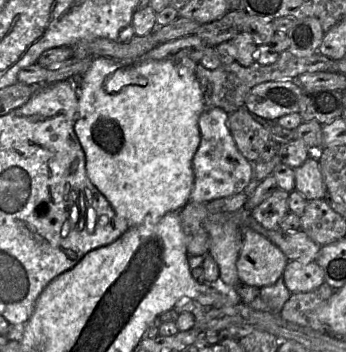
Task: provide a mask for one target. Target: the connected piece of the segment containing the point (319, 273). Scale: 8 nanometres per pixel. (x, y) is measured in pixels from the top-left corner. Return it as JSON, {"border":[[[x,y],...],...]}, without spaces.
{"border":[[[289,261],[282,279],[292,294],[311,292],[325,282],[323,271],[315,261]]]}

